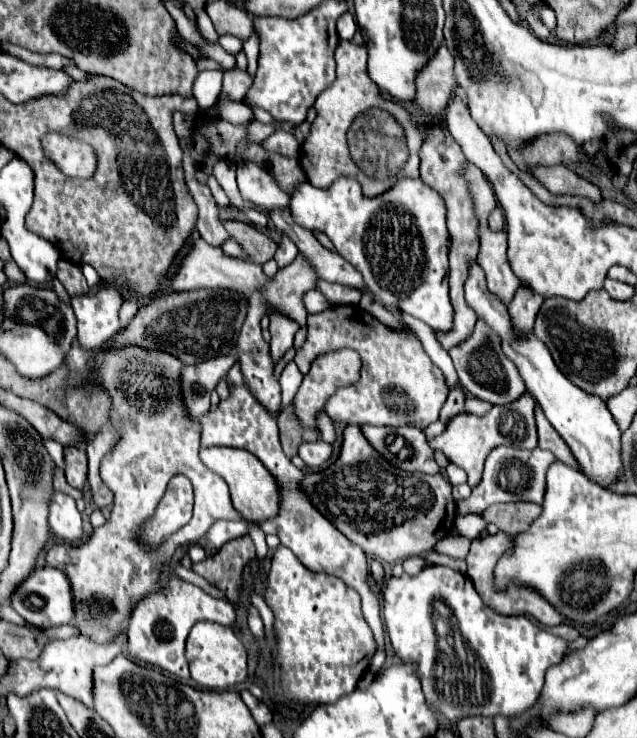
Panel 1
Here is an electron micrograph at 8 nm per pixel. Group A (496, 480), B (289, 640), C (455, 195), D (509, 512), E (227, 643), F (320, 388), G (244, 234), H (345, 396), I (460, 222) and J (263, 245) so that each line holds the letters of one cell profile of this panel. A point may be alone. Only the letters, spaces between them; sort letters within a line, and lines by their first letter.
A
B
C I
D
E
F
G J
H

